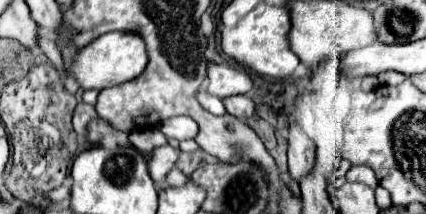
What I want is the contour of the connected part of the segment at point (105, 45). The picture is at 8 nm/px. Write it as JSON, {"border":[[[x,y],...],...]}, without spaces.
{"border":[[[111,31],[83,47],[81,55],[77,57],[77,63],[73,63],[73,69],[77,71],[77,83],[81,85],[81,89],[105,89],[139,77],[145,71],[147,63],[149,55],[141,35]]]}

